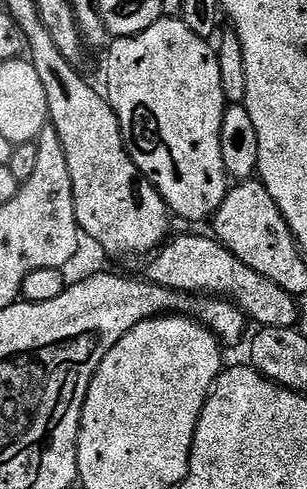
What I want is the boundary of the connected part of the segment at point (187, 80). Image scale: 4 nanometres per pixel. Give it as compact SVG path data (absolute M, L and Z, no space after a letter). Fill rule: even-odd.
M162 18L139 34L116 37L108 45L108 52L105 60L105 76L109 79L107 99L119 118L121 133L135 166L157 187L173 216L194 222L208 221L219 210L231 187L223 166L223 146L219 146L227 101L214 45L206 37L195 34L184 20Z

